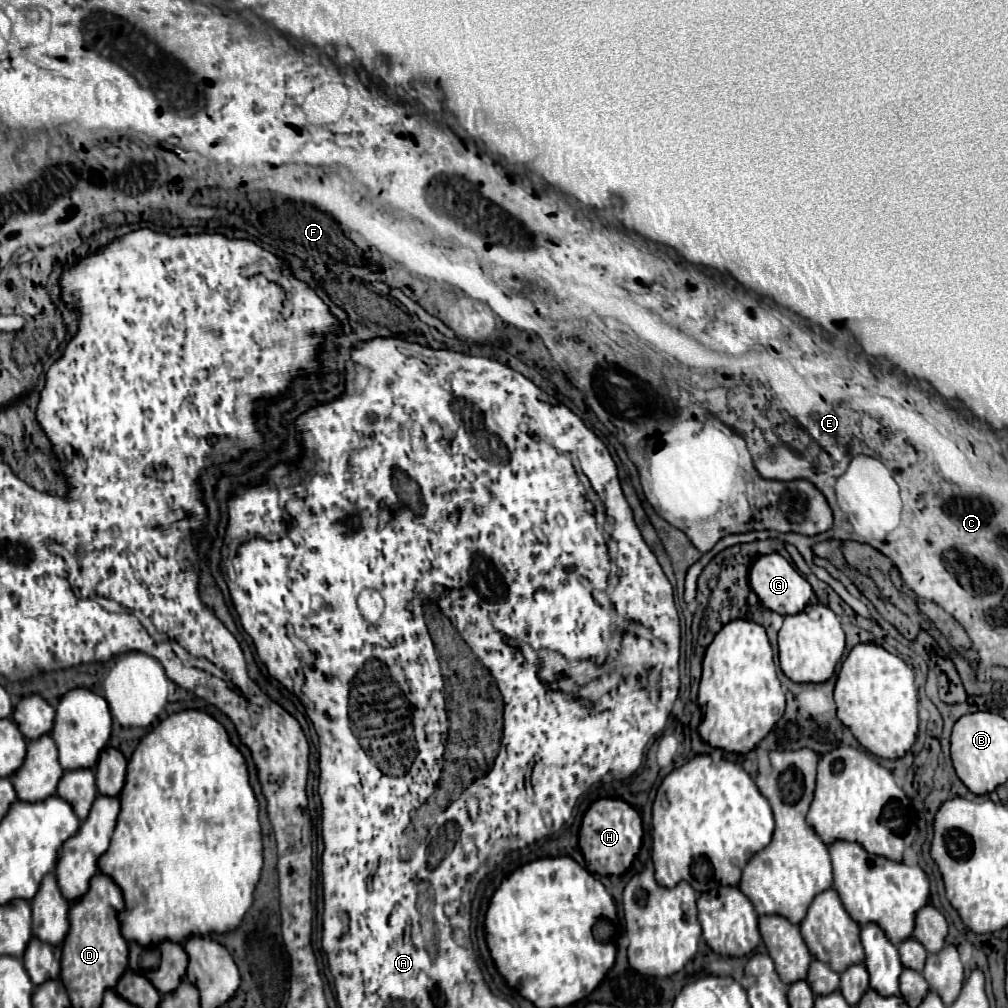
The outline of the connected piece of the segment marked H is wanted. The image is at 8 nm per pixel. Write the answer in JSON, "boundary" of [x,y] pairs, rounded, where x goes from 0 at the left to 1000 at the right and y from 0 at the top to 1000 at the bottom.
{"boundary":[[[598,792],[588,796],[578,808],[578,815],[574,821],[574,841],[580,849],[580,861],[596,869],[620,865],[634,845],[636,829],[636,810],[626,798],[614,792]]]}

